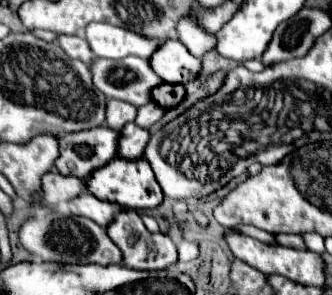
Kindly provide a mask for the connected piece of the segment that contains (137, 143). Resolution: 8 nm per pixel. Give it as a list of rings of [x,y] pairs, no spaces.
[[[128,123],[120,131],[118,139],[118,157],[120,159],[142,159],[144,147],[148,143],[148,129],[142,129],[134,123]]]

